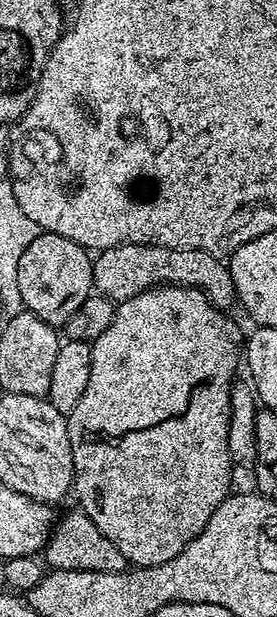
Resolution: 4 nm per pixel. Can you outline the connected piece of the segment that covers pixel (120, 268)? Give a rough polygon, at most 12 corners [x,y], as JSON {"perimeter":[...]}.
{"perimeter":[[117,244],[92,257],[114,302],[158,284],[237,298],[228,263],[198,248]]}

